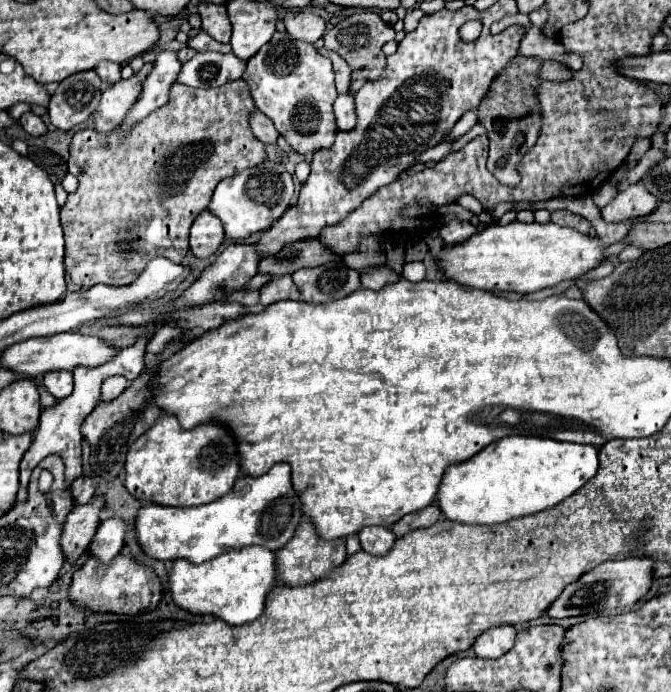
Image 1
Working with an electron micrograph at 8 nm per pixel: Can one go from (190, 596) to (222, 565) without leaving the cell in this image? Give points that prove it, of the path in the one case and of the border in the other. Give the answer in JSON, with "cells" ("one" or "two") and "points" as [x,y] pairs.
{"cells":"one","points":[[194,596]]}

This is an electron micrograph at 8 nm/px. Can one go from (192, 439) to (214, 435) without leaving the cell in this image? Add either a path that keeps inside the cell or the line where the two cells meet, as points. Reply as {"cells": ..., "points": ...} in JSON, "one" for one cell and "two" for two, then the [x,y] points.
{"cells":"one","points":[[201,434]]}

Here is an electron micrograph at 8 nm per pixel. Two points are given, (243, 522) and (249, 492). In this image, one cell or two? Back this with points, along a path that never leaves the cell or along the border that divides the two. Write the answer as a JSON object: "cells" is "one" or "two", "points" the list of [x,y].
{"cells":"one","points":[[233,521]]}

